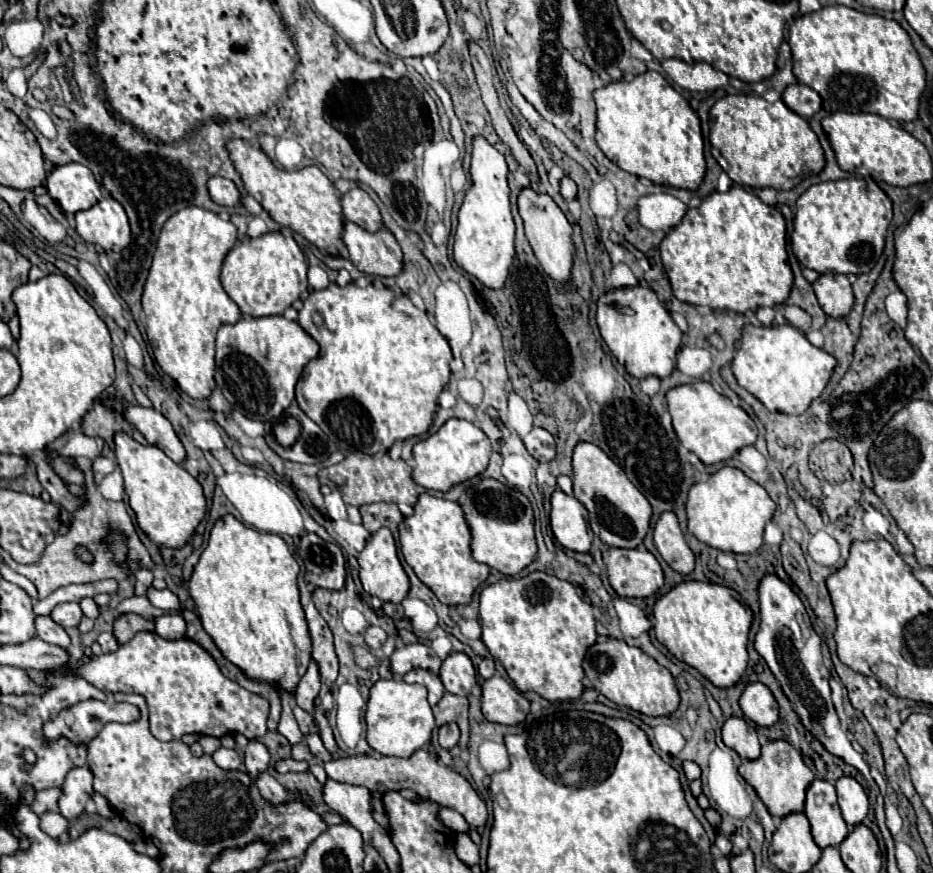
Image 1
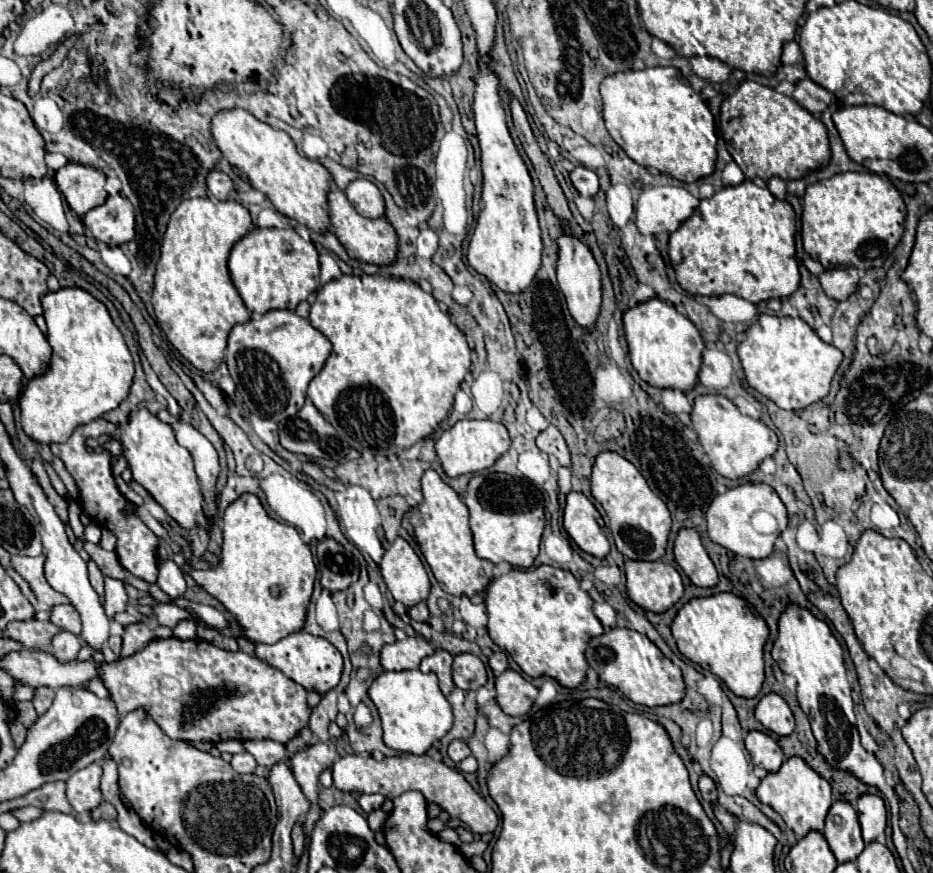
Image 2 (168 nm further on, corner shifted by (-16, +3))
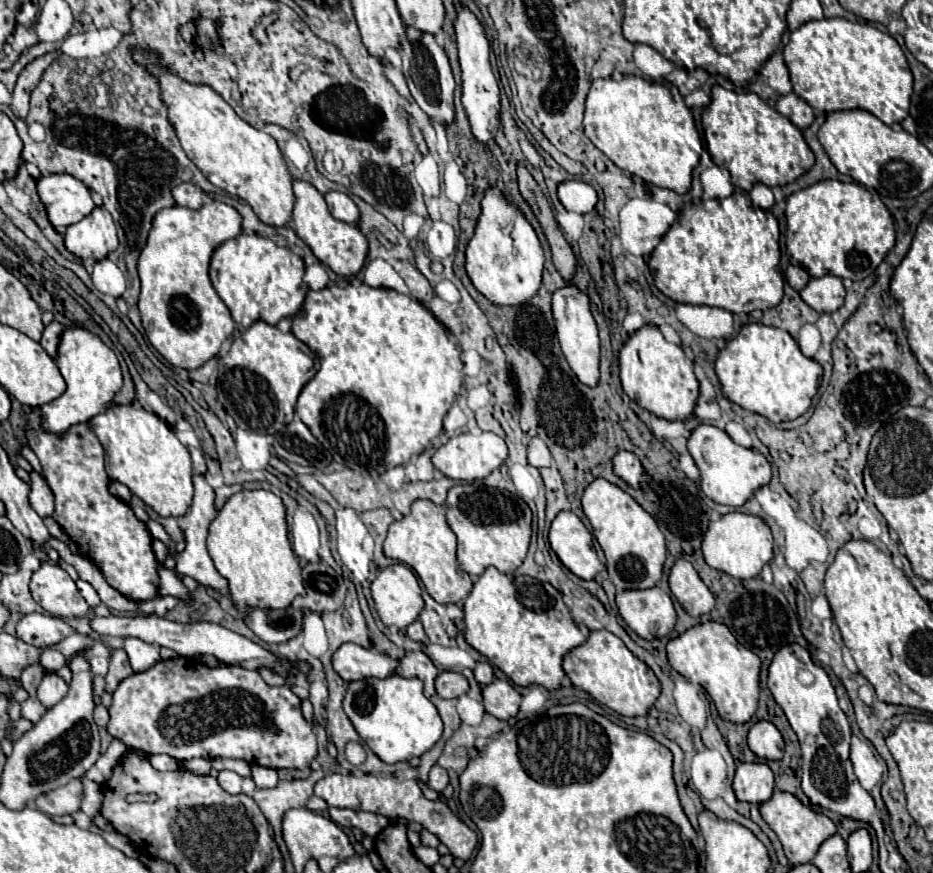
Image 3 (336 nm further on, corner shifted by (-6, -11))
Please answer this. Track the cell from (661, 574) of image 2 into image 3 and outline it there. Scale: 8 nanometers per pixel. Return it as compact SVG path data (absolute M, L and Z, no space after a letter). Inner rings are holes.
M658 586L646 592L618 592L616 606L622 620L644 640L666 638L674 630L674 604Z

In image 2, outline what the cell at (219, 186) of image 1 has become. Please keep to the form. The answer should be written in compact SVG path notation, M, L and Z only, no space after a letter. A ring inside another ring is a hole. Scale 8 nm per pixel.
M214 170L214 172L208 176L206 184L208 184L210 194L212 194L214 198L218 198L218 200L228 200L230 194L234 194L234 182L232 182L232 178L230 178L228 174L220 172L220 170Z

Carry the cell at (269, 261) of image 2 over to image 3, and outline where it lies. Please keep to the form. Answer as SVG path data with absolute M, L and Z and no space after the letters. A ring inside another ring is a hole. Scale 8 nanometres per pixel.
M238 234L222 242L210 260L210 280L222 302L228 306L232 320L248 328L256 320L278 324L282 318L296 314L306 298L304 262L288 246L278 246L258 234Z

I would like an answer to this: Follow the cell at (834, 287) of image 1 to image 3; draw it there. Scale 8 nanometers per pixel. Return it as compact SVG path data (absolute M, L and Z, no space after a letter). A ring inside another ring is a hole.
M830 274L822 278L810 278L808 284L800 290L800 298L820 314L836 312L844 304L844 296L846 290L842 280Z

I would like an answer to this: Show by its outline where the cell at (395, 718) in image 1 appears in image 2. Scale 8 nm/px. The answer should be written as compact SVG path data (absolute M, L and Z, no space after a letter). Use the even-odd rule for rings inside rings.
M420 670L384 672L372 682L368 694L380 712L384 744L394 750L424 754L452 728L452 708L440 692L438 678L434 674L422 674Z

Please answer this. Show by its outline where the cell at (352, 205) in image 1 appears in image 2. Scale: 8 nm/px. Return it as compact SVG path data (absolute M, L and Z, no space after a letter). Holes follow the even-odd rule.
M366 178L350 182L346 188L346 198L356 208L356 212L366 218L382 218L386 212L386 204L378 186Z

